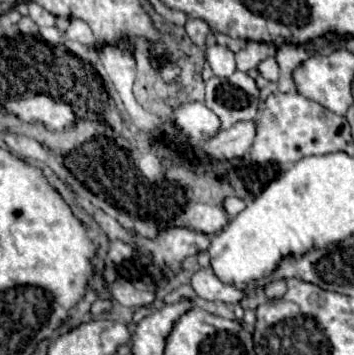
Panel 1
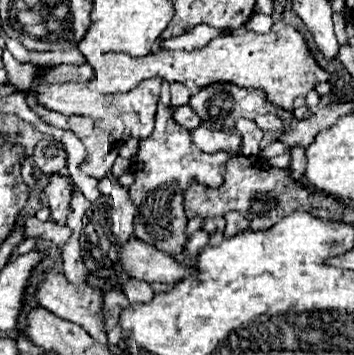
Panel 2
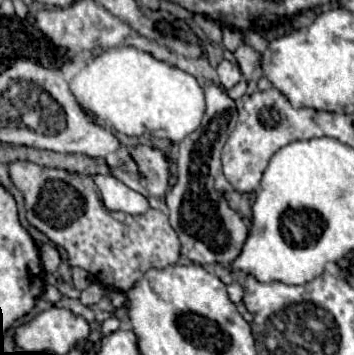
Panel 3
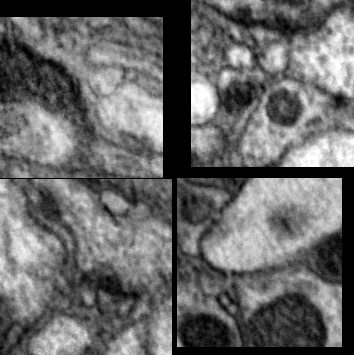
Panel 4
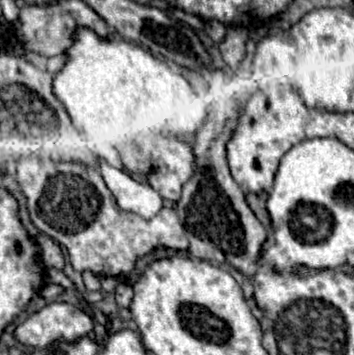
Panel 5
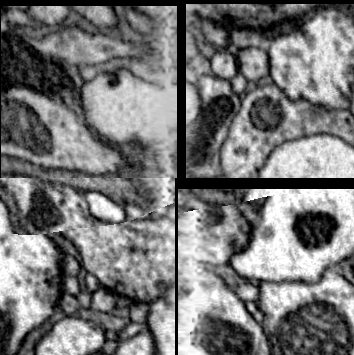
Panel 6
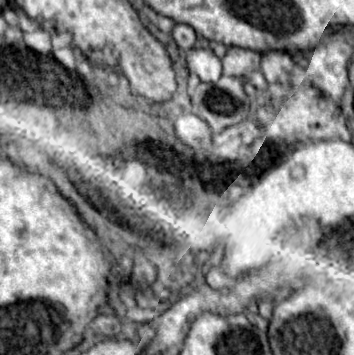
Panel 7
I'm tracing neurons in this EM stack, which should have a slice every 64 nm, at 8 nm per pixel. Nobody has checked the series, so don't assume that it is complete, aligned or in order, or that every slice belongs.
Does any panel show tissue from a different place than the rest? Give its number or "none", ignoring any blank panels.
2

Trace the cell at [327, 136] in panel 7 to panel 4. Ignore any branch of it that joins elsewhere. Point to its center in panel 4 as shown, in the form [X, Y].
[290, 112]

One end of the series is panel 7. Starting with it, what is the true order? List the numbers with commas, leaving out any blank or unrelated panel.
7, 1, 4, 6, 3, 5

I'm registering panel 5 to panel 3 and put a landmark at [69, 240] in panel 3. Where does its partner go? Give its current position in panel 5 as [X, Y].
[79, 238]

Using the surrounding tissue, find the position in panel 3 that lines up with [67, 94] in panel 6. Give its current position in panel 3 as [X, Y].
[79, 77]

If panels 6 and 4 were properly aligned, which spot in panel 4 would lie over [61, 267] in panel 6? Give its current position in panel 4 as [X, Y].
[46, 261]

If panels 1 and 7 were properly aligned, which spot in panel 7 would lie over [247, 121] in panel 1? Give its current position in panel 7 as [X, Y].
[233, 127]

